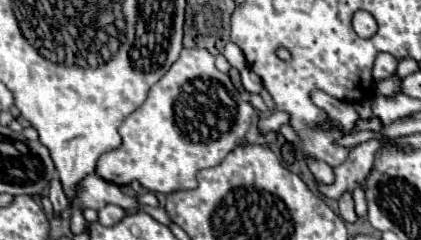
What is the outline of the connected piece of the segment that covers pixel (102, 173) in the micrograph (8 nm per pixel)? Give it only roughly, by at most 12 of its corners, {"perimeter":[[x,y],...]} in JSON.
{"perimeter":[[206,49],[178,61],[98,159],[154,193],[238,145],[272,145]]}

